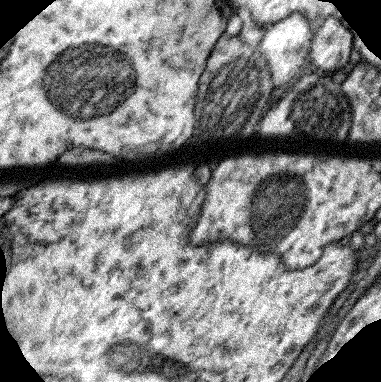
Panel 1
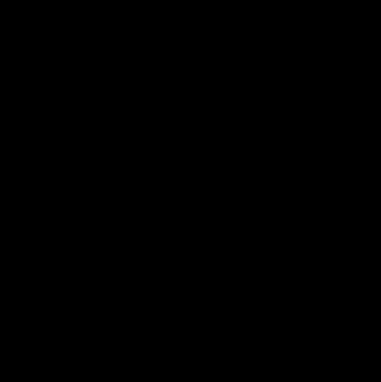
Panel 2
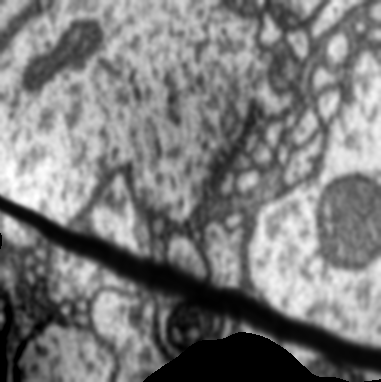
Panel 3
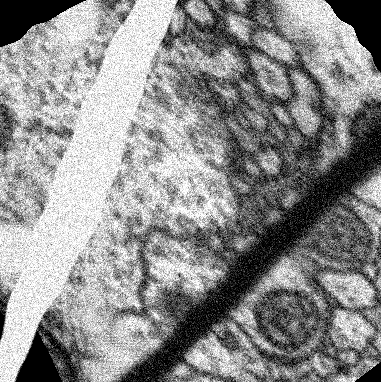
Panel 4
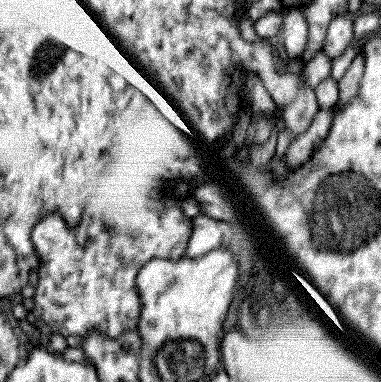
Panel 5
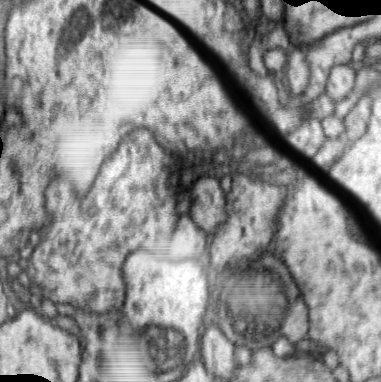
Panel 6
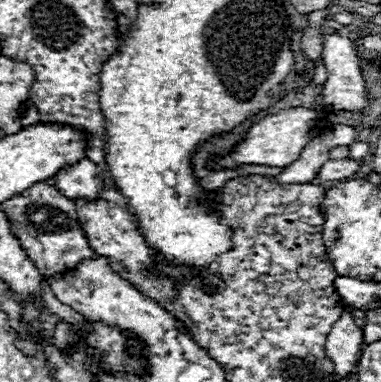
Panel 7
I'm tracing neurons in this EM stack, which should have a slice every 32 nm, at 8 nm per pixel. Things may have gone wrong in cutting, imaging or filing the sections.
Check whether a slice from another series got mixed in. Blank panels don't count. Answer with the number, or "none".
7

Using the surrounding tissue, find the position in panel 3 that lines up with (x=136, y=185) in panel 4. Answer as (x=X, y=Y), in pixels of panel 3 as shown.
(x=132, y=124)

